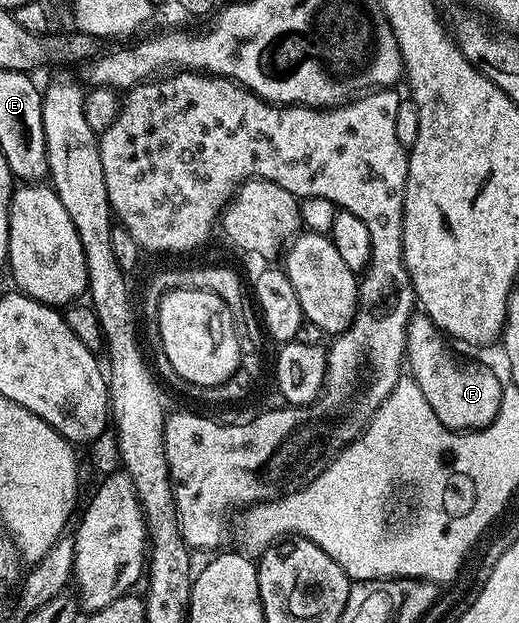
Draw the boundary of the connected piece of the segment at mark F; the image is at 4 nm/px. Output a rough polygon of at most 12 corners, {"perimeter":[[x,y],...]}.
{"perimeter":[[430,317],[406,326],[408,371],[443,426],[483,429],[503,382],[457,358]]}

